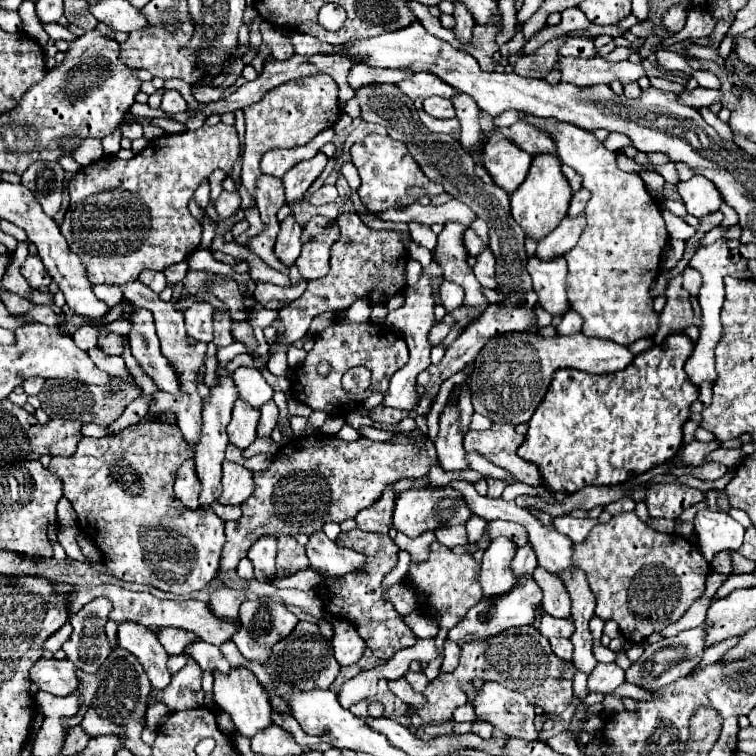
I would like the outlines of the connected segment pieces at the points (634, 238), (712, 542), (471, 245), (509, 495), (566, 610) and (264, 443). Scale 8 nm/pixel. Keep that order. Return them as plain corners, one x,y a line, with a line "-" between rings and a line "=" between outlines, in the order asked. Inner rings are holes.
519,113
519,115
521,115
521,121
529,121
529,125
537,125
539,129
545,129
549,133
549,137
557,145
557,155
561,163
573,167
583,177
583,187
591,191
591,199
585,209
587,227
579,237
577,245
563,255
569,267
569,273
567,273
569,303
571,303
571,309
575,309
585,321
583,333
589,337
609,339
619,345
631,345
641,337
653,337
657,331
659,317
653,311
653,297
649,291
659,275
661,251
669,239
657,201
649,195
639,175
625,173
617,167
617,153
605,149
605,145
593,133
573,127
569,123
559,123
555,119
541,119
527,113
=
703,507
697,511
693,525
699,537
697,547
707,563
711,563
719,551
739,551
743,545
745,529
741,523
729,517
729,513
=
469,227
467,231
465,231
465,247
469,249
469,255
477,255
477,253
481,253
481,249
485,249
487,245
481,241
481,237
=
516,482
514,484
509,484
504,489
504,495
501,497
506,501
515,500
516,497
520,495
537,496
537,493
532,489
531,486
526,485
521,482
=
537,567
533,573
537,585
543,591
543,609
553,617
569,617
571,615
571,599
565,591
563,581
557,581
553,573
545,573
545,569
=
256,438
256,440
242,451
242,455
245,458
249,458
259,453
277,454
280,447
275,444
271,438

